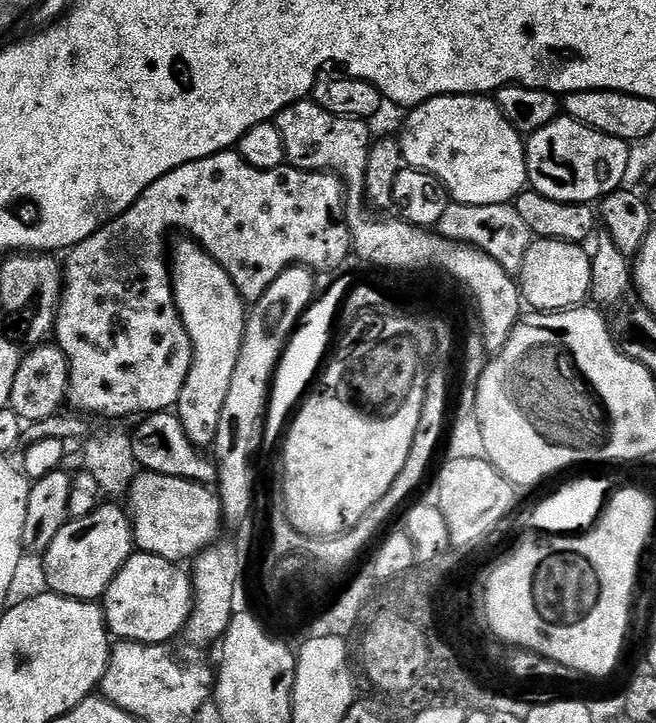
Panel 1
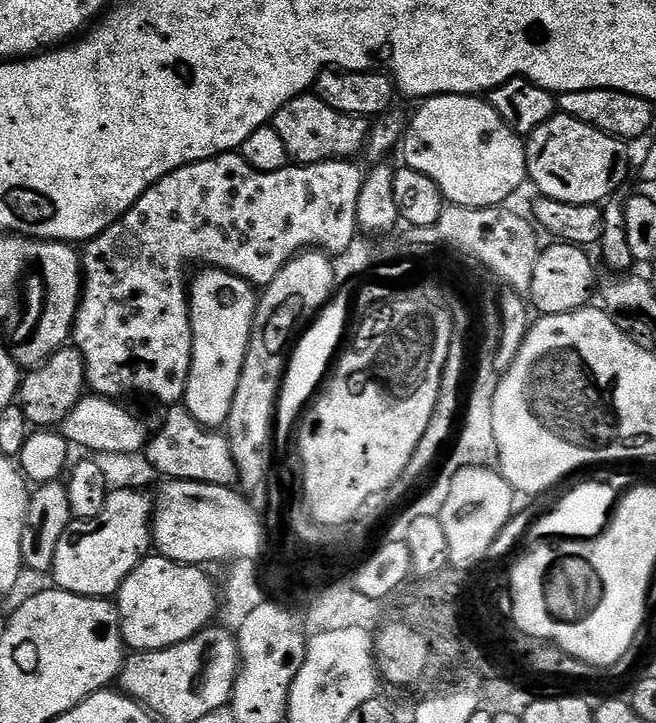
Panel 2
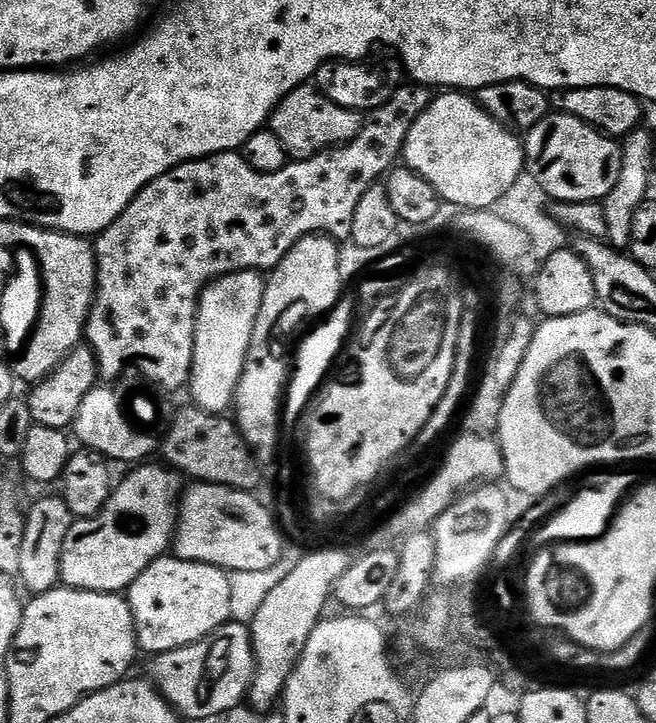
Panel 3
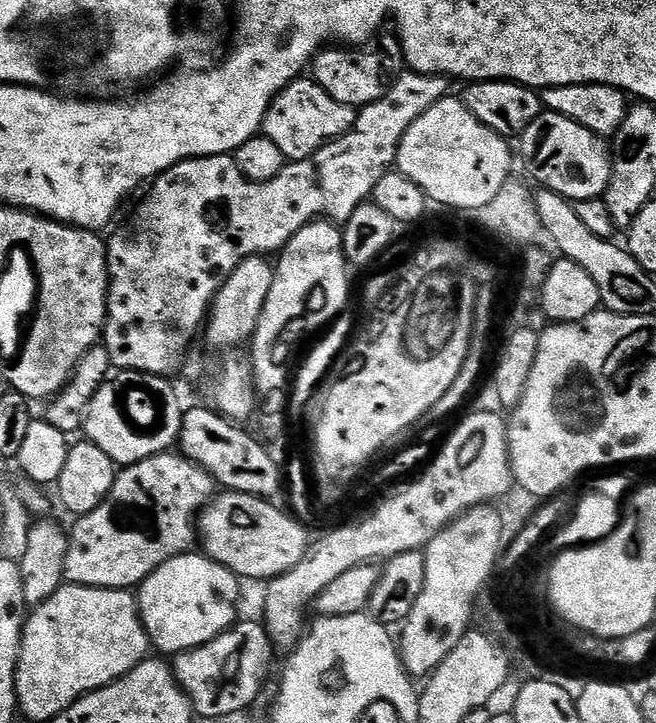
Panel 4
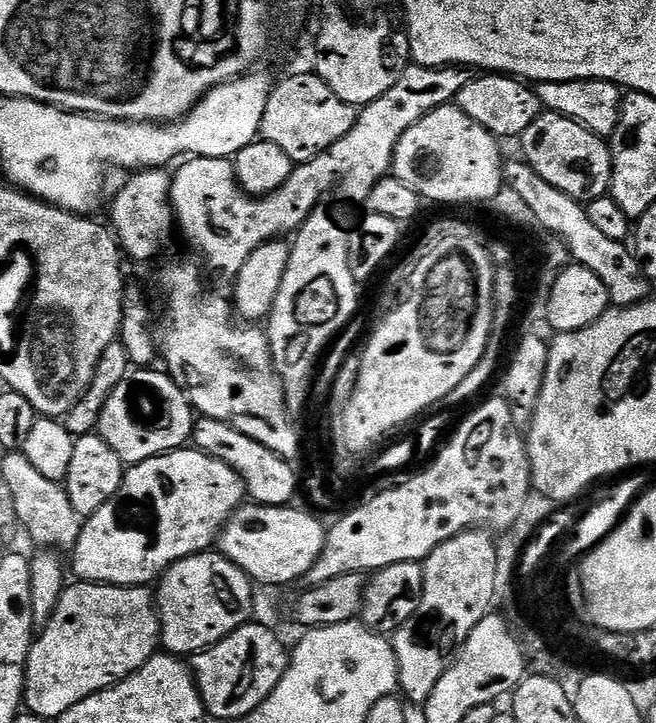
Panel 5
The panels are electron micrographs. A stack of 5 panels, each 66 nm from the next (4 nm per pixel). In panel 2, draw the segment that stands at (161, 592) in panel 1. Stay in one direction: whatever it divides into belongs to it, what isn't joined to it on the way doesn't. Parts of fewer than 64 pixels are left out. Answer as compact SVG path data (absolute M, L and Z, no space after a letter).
M149 554L141 559L140 564L122 582L116 591L114 603L120 616L120 632L125 645L133 653L153 652L181 644L203 632L213 623L212 615L218 612L218 588L212 585L203 567L195 564L179 564L159 554Z

